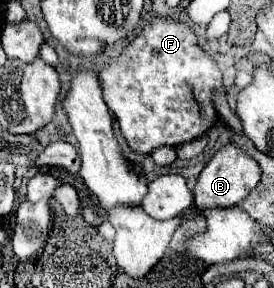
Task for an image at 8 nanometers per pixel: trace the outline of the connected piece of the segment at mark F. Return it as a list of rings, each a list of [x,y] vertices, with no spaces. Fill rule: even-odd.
[[[152,19],[142,35],[136,37],[118,59],[100,69],[100,85],[108,109],[118,119],[124,139],[136,153],[150,155],[150,151],[160,145],[194,141],[202,137],[218,119],[212,103],[212,91],[222,85],[222,73],[212,57],[198,47],[196,33],[174,19]]]

